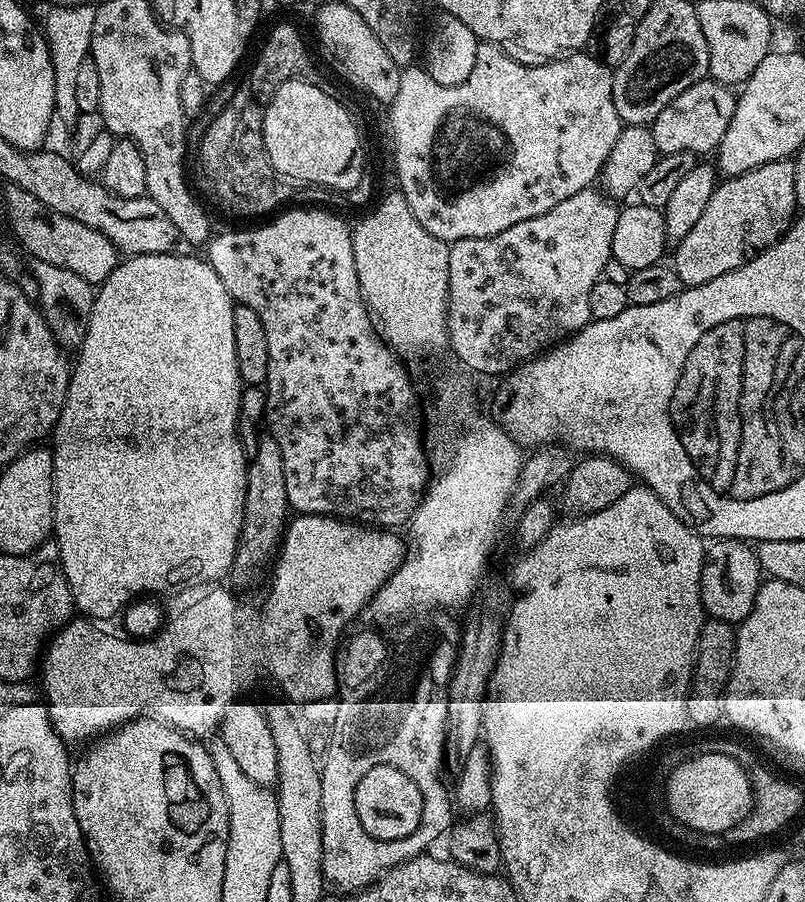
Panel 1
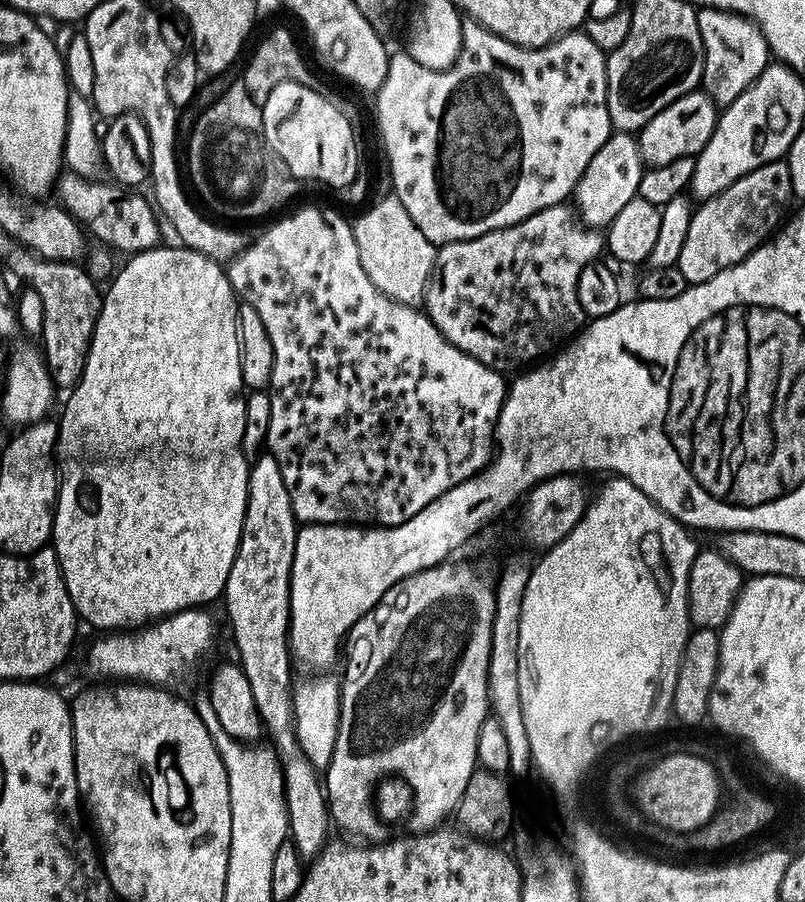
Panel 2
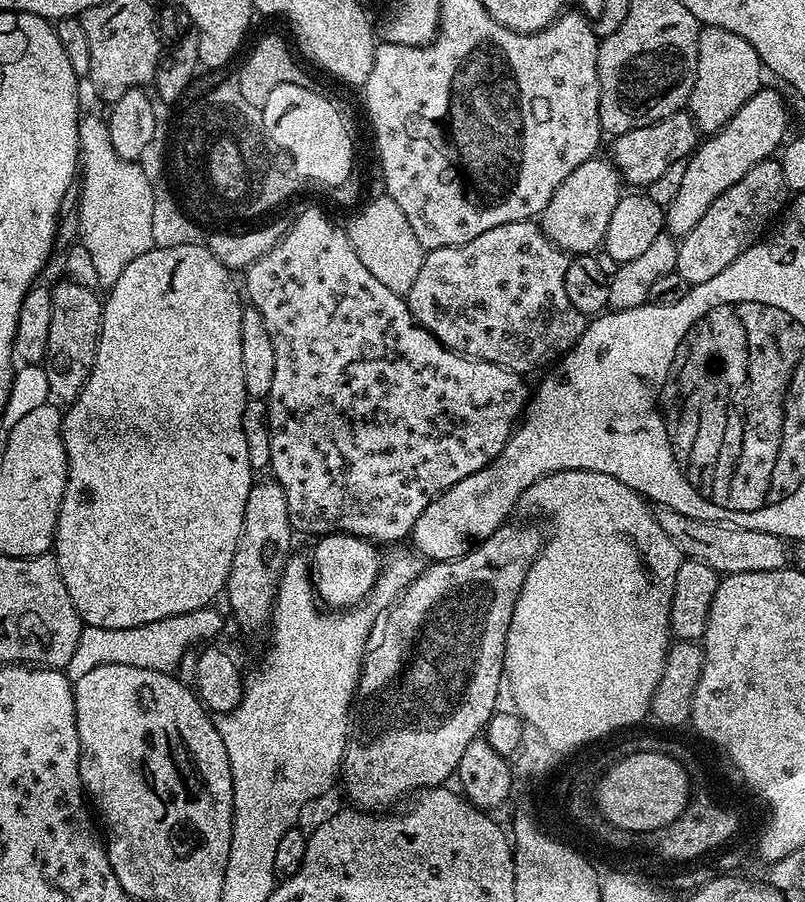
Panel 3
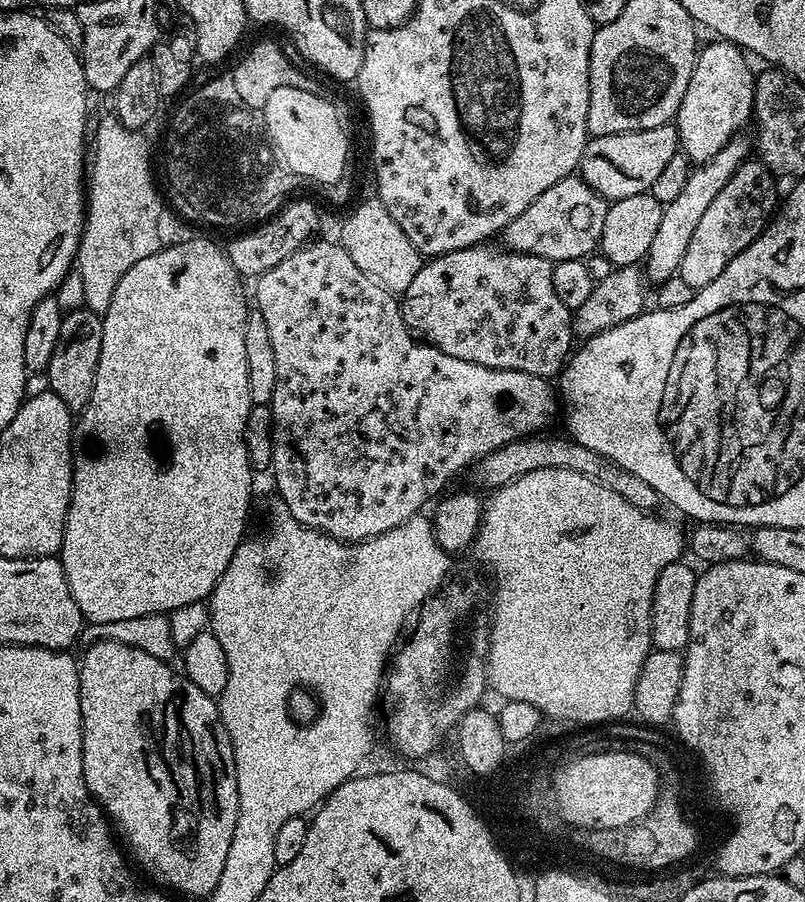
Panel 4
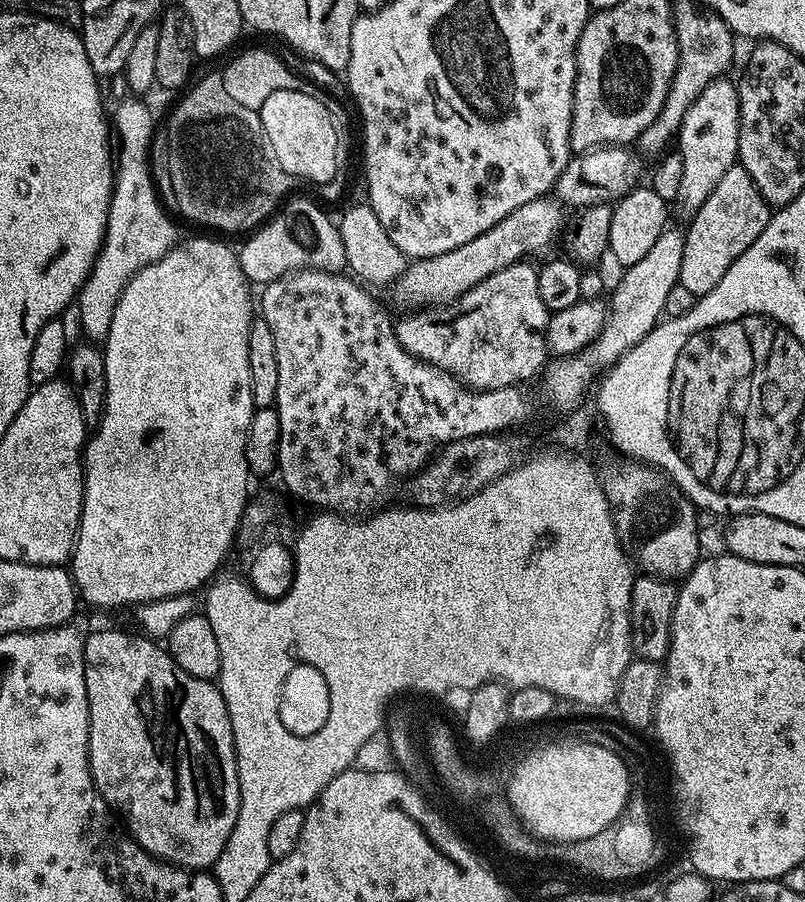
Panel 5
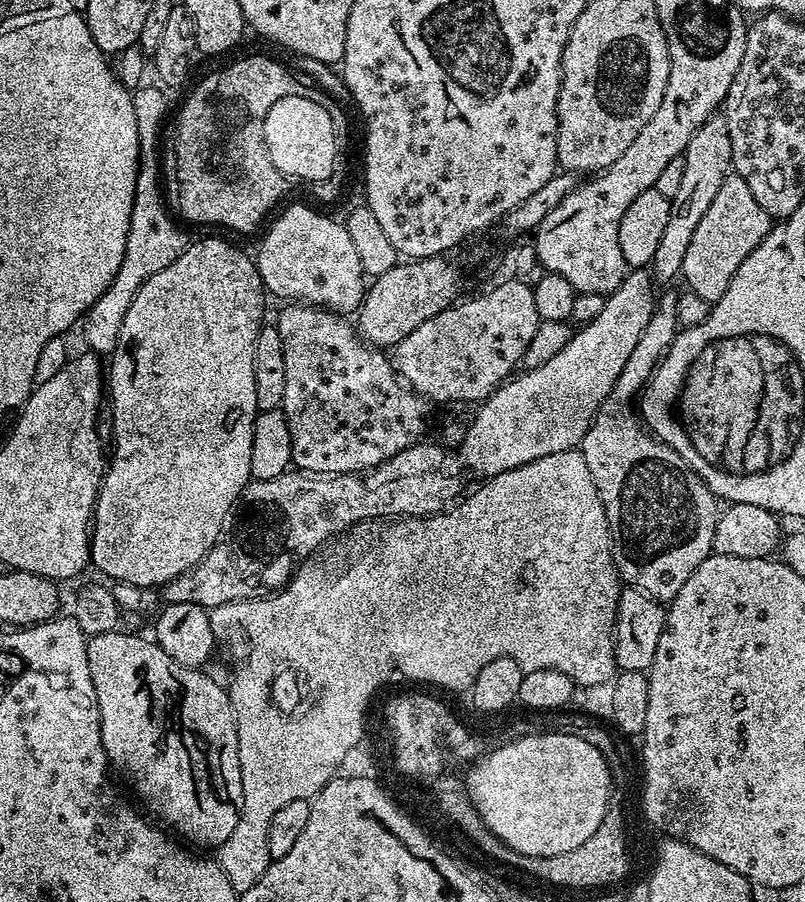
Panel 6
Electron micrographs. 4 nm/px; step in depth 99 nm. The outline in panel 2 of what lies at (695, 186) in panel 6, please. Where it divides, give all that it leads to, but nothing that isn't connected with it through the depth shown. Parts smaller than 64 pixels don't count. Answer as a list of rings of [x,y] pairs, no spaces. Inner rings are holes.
[[[700,8],[697,11],[698,30],[704,47],[704,79],[702,91],[718,106],[726,106],[738,98],[764,73],[770,63],[768,43],[762,30],[745,16],[721,8]]]

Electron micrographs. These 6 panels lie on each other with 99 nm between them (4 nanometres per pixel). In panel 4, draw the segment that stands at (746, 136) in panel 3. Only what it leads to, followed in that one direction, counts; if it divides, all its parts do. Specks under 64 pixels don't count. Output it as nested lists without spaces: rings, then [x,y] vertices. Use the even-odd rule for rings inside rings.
[[[737,134],[710,162],[697,165],[690,174],[690,178],[686,178],[686,187],[682,189],[682,194],[678,194],[678,198],[674,198],[674,202],[664,205],[662,222],[658,226],[654,243],[650,245],[646,257],[646,265],[648,264],[646,276],[649,281],[663,282],[679,273],[680,263],[686,254],[686,246],[690,242],[694,230],[698,227],[702,214],[706,214],[706,206],[710,206],[710,202],[714,202],[714,194],[718,194],[718,190],[722,190],[722,186],[726,182],[730,182],[734,170],[738,170],[738,166],[749,159],[749,156],[749,141],[747,144],[743,140],[743,135]]]

